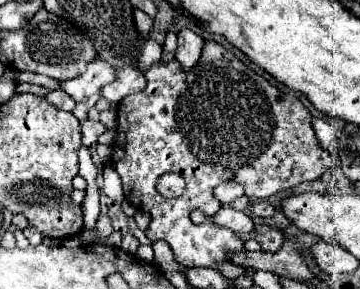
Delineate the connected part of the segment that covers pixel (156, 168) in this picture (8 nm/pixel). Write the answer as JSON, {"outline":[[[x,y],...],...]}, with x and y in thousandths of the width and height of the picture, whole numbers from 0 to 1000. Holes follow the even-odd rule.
{"outline":[[[572,142],[556,218],[528,246],[478,211],[444,211],[406,246],[406,308],[356,329],[328,363],[322,481],[311,502],[311,578],[328,592],[344,682],[389,730],[417,737],[422,772],[406,792],[417,834],[450,827],[472,848],[483,896],[517,924],[583,924],[639,903],[639,875],[683,869],[678,834],[639,792],[606,785],[589,751],[611,723],[611,696],[594,689],[589,647],[656,619],[700,661],[806,661],[844,626],[889,619],[928,578],[933,550],[900,522],[867,446],[867,398],[833,356],[822,329],[794,329],[750,294],[728,260],[689,239],[633,170],[600,142]],[[456,599],[494,599],[517,626],[517,654],[489,689],[461,689],[433,661],[433,633]],[[533,730],[561,730],[578,758],[556,779],[528,765]]]}

